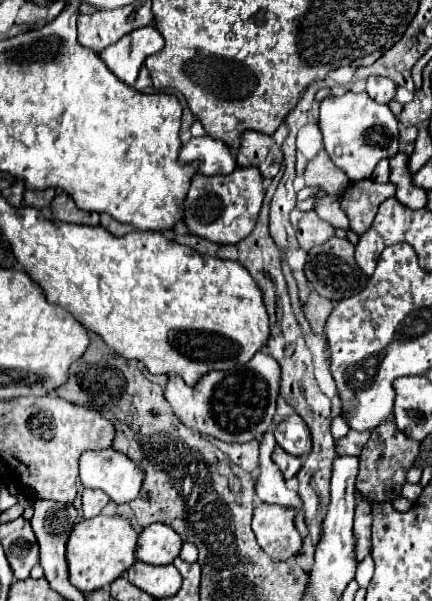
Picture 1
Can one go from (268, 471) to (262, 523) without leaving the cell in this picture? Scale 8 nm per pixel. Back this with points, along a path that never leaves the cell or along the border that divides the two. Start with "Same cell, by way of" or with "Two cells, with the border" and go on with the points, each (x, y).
Two cells, with the border (257, 501), (282, 506), (291, 506), (293, 509), (296, 509), (296, 526), (297, 529), (300, 530), (300, 534), (304, 539)

